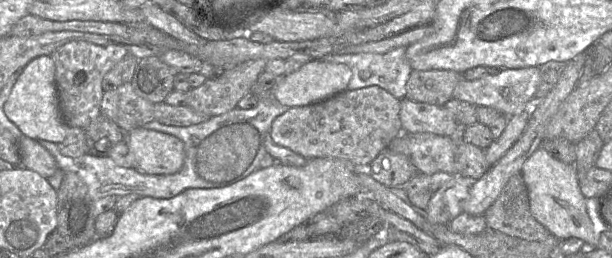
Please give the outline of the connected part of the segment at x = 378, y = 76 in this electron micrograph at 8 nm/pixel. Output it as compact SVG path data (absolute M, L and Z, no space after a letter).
M404 47L382 54L331 54L323 59L350 68L352 76L346 90L378 86L398 100L406 97L406 83L413 69Z

